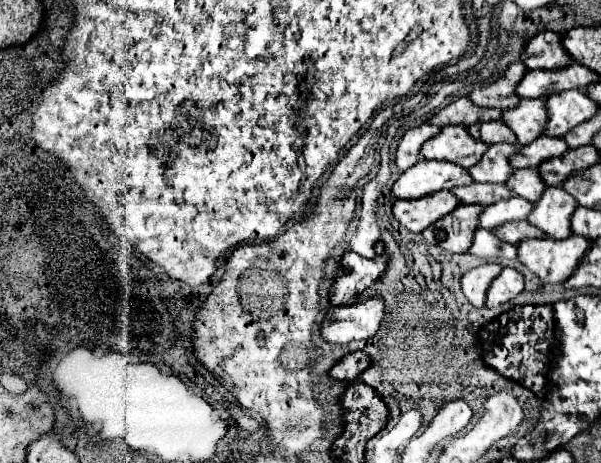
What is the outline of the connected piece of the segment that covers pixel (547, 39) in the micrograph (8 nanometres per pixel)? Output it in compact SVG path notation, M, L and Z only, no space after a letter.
M553 31L537 33L523 49L521 55L527 69L565 69L573 63L571 55L561 43L561 35Z

